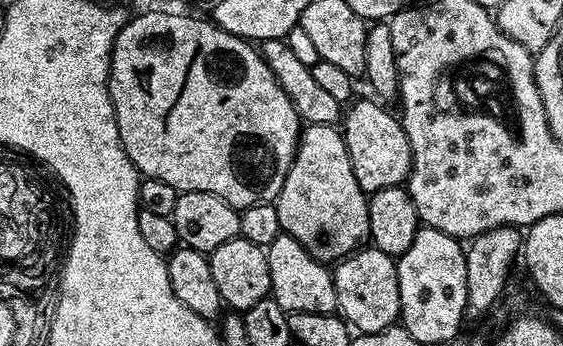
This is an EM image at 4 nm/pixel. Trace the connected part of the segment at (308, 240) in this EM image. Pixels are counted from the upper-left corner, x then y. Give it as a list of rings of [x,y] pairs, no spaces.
[[[306,123],[288,177],[276,206],[285,234],[296,237],[312,257],[341,261],[359,250],[370,238],[368,195],[360,189],[343,132],[333,123]]]

